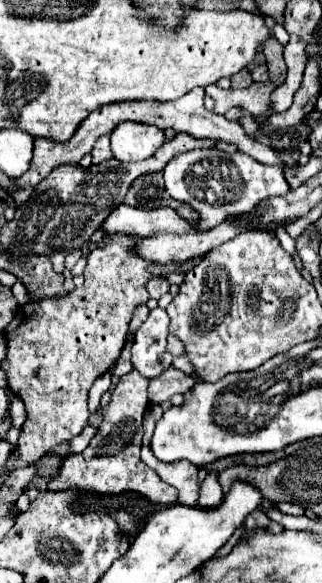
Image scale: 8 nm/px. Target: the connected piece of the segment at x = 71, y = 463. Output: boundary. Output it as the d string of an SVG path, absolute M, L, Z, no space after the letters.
M136 369L122 375L116 389L112 391L112 399L108 405L102 407L104 421L98 427L96 437L92 443L82 451L68 455L64 459L64 465L54 477L48 487L50 489L66 489L66 487L92 487L100 493L122 493L122 491L136 491L144 495L152 503L172 505L178 503L178 491L162 481L158 473L154 473L148 465L140 459L140 447L142 447L142 417L148 409L148 379L142 377Z

